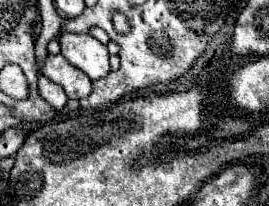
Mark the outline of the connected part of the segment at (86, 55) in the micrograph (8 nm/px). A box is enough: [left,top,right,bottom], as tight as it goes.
[60,34,110,80]

